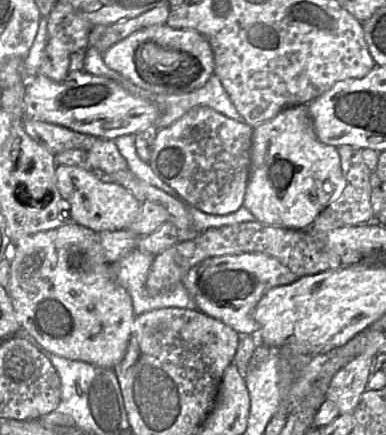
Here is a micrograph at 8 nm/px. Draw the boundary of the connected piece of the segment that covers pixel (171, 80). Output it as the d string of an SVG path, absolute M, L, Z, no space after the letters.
M154 25L132 33L103 53L105 64L136 86L152 93L183 94L203 87L214 74L215 61L207 38L195 29Z

